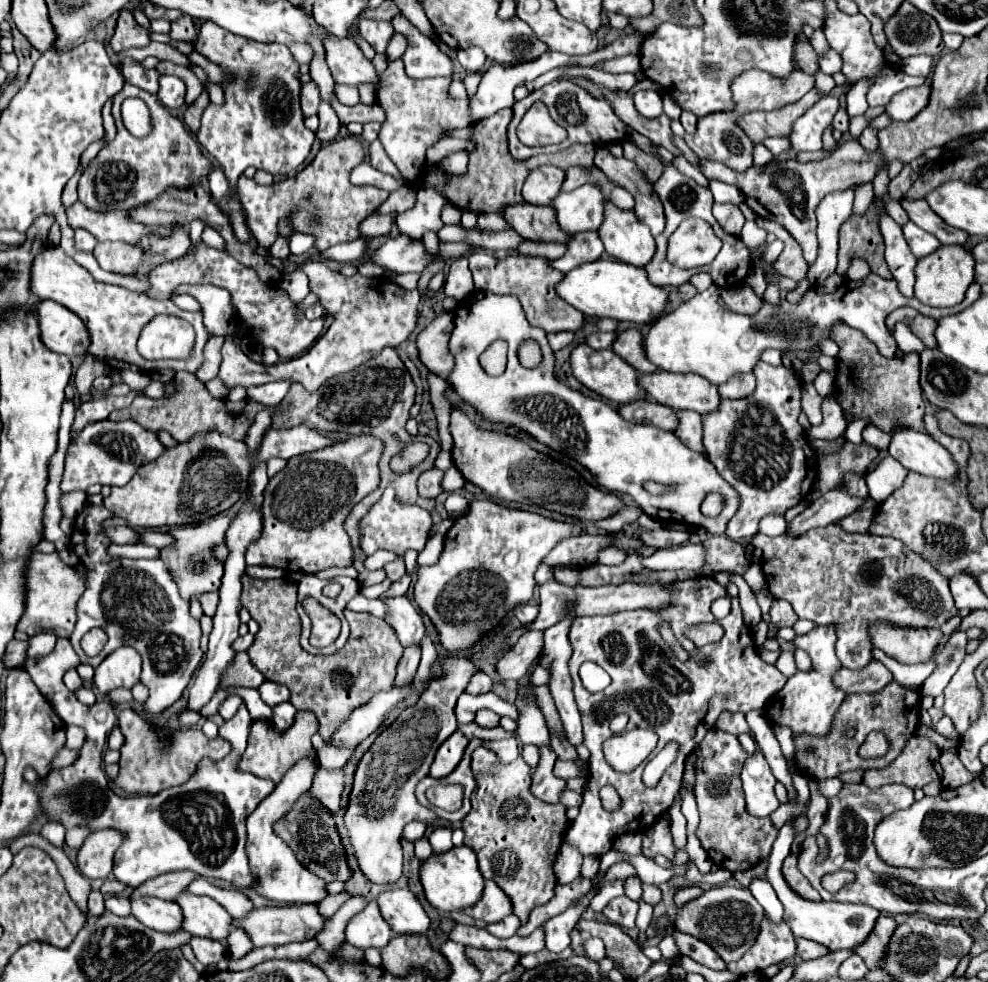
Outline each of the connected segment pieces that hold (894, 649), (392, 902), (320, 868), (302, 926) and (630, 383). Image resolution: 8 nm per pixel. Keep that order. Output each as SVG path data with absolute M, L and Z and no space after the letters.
M891 624L871 626L873 644L901 664L925 664L935 658L941 630L937 628L897 628Z
M387 890L381 892L377 900L383 918L395 934L427 934L431 920L411 890Z
M307 792L301 794L301 798L297 798L297 802L293 804L285 818L273 824L273 830L295 852L297 860L325 882L347 880L351 876L351 868L345 860L345 848L339 840L339 832L331 812L325 810L325 806L321 806L321 802L317 802L317 798L309 796Z
M289 904L289 906L269 906L255 908L247 918L235 920L235 926L243 926L253 938L255 946L267 944L289 944L289 942L305 942L313 940L325 926L327 918L323 918L317 910L317 904Z
M581 344L571 352L573 374L589 390L617 404L629 404L647 398L637 382L639 372L633 366L625 364L621 356L613 354L613 350L601 350L605 366L595 368L591 364L591 354L595 354L595 350L589 348L587 344Z

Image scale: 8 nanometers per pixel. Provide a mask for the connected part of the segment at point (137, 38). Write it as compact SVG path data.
M123 10L117 18L115 34L111 38L111 48L115 52L127 50L127 48L143 48L149 44L149 30L139 26L129 10Z

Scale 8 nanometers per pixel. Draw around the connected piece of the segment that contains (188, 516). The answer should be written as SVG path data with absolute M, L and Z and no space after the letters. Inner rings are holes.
M209 430L209 434L201 434L201 438L193 438L189 442L181 442L171 448L165 448L165 454L141 466L129 484L121 488L113 486L111 494L103 498L103 506L115 516L123 516L131 528L195 526L225 512L241 498L241 494L247 490L249 468L251 468L249 452L245 442L237 442L233 438L225 438L217 434L217 430Z

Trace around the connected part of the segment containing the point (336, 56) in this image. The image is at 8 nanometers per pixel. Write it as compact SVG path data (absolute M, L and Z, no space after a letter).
M325 38L325 50L327 50L327 64L337 84L347 86L361 86L369 84L373 90L379 90L381 76L377 74L371 60L363 56L363 52L357 48L357 44L351 38Z

